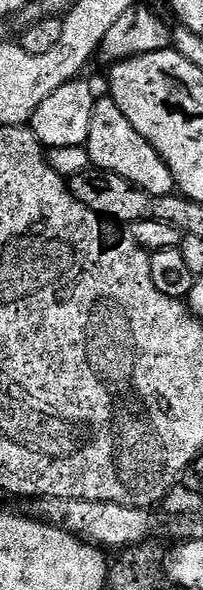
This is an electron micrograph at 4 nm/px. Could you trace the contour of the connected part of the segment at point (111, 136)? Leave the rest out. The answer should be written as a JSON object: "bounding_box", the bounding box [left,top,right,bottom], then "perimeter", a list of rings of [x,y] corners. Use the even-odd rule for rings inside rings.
{"bounding_box":[86,97,176,196],"perimeter":[[[100,97],[98,101],[96,101],[93,124],[87,137],[86,147],[91,157],[92,167],[96,170],[108,170],[109,172],[113,172],[117,176],[129,180],[134,186],[139,186],[142,190],[155,196],[165,196],[166,194],[176,193],[175,176],[170,167],[167,166],[163,157],[147,143],[145,136],[141,136],[141,132],[137,132],[137,128],[133,128],[133,124],[129,124],[125,112],[116,104],[114,97],[106,97],[107,98]]]}

